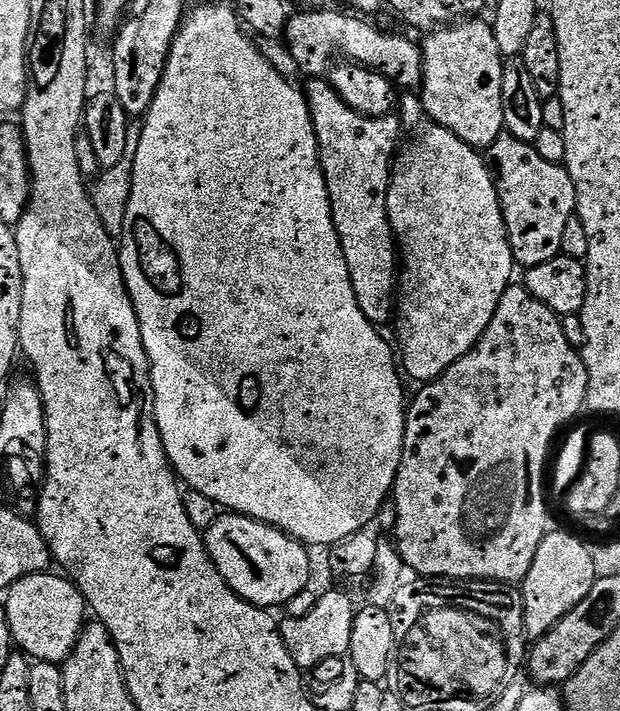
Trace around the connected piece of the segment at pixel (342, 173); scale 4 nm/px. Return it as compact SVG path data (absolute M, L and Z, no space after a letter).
M312 78L307 83L308 109L316 131L320 165L330 194L334 226L342 242L342 254L346 254L346 266L350 270L354 298L369 322L377 326L387 324L393 319L394 301L398 295L398 245L392 235L388 217L388 181L392 179L391 167L402 140L402 120L396 114L382 118L366 118L350 110L350 106L342 102L342 98L333 90L327 79Z

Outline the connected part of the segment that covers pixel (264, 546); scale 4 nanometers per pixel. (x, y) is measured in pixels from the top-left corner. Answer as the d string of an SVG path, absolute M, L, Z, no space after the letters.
M221 514L210 526L210 530L203 533L204 545L208 547L210 558L222 574L222 578L242 597L256 608L276 610L285 606L300 591L307 589L312 576L312 560L308 557L309 549L301 544L293 536L287 536L282 530L278 530L269 524L263 524L261 520L255 520L249 516L239 514Z

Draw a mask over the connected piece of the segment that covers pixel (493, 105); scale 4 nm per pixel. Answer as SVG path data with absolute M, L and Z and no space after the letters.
M468 18L425 36L428 37L422 40L422 99L428 119L450 130L473 148L488 149L505 131L502 114L505 57L500 55L491 23L484 21L483 24L480 18Z

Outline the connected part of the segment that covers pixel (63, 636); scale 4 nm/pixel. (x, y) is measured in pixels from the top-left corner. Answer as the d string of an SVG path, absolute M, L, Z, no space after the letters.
M41 574L39 576L27 576L12 585L6 593L6 599L2 607L6 610L8 629L12 635L12 643L23 655L41 664L63 665L68 655L74 650L74 646L80 637L80 631L86 623L86 601L84 595L76 589L71 579L63 575L52 576L53 574Z

